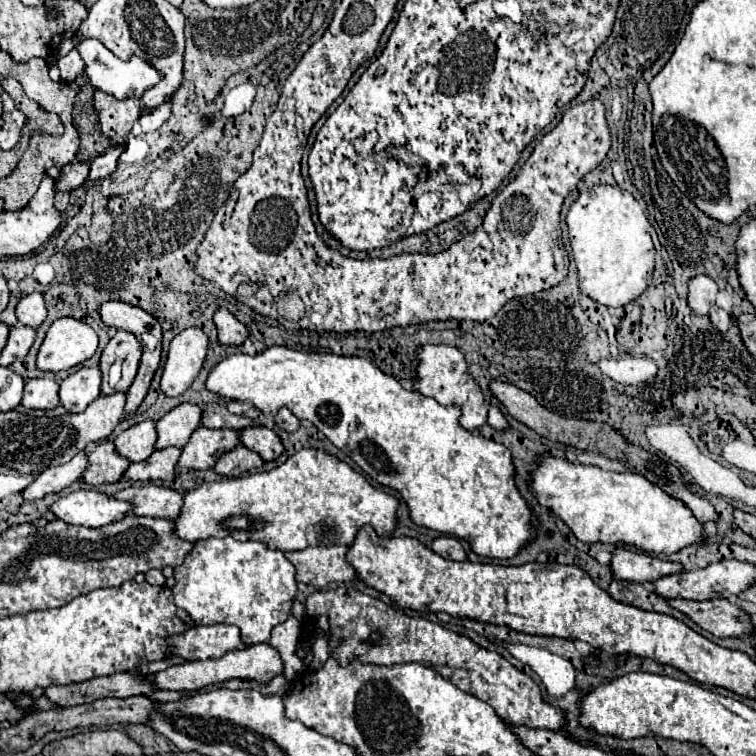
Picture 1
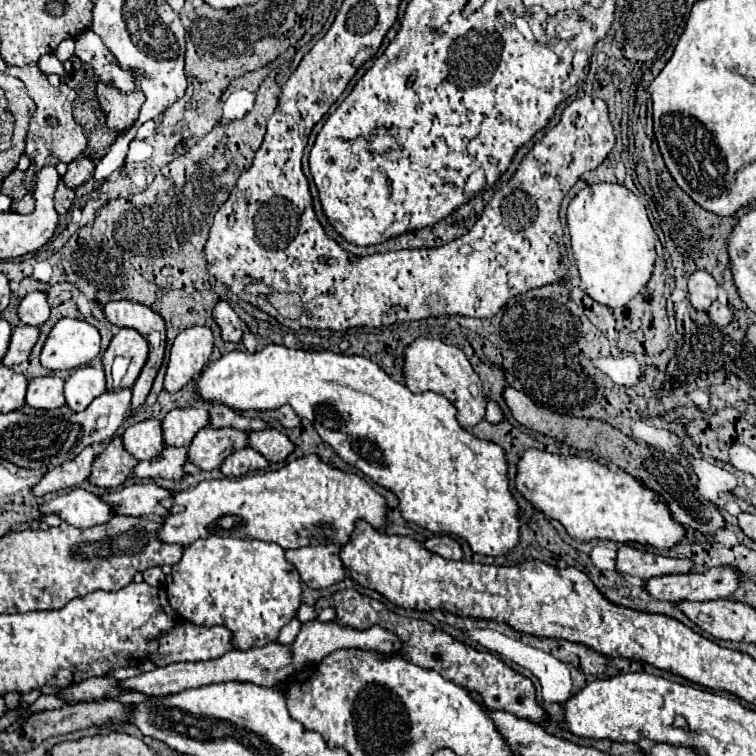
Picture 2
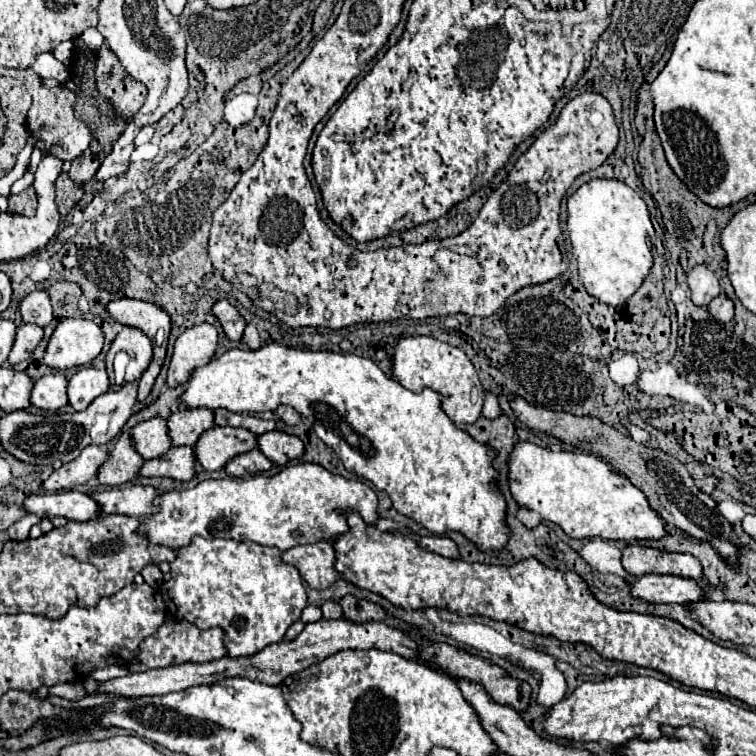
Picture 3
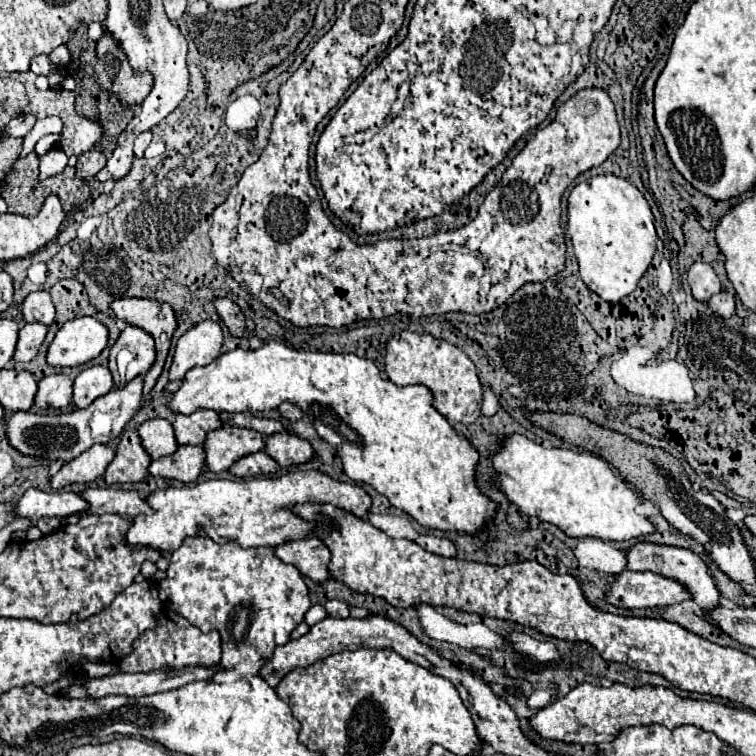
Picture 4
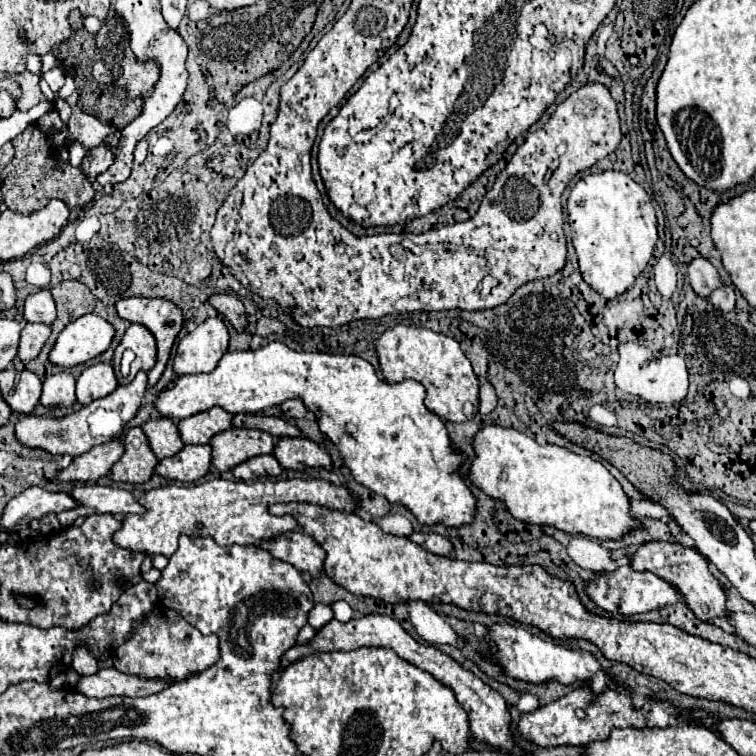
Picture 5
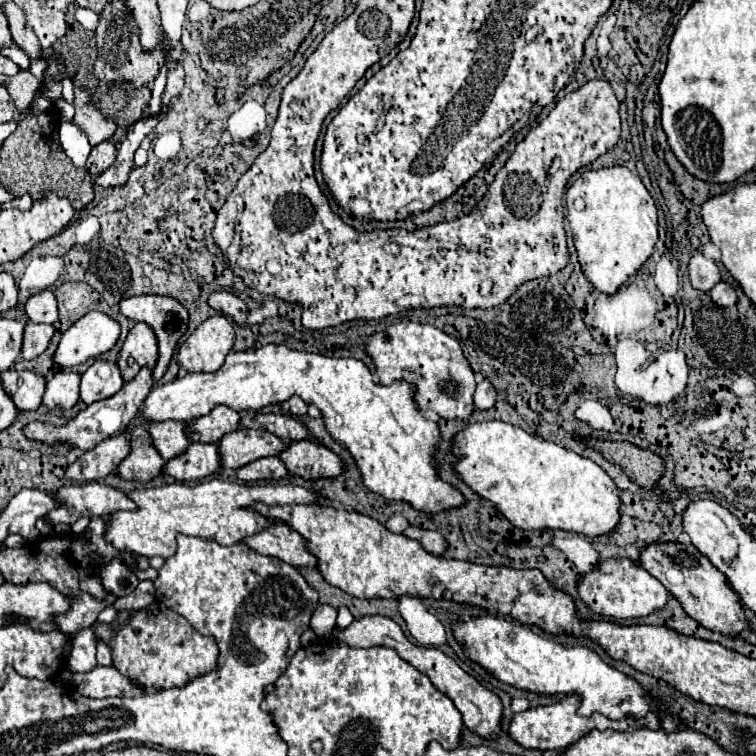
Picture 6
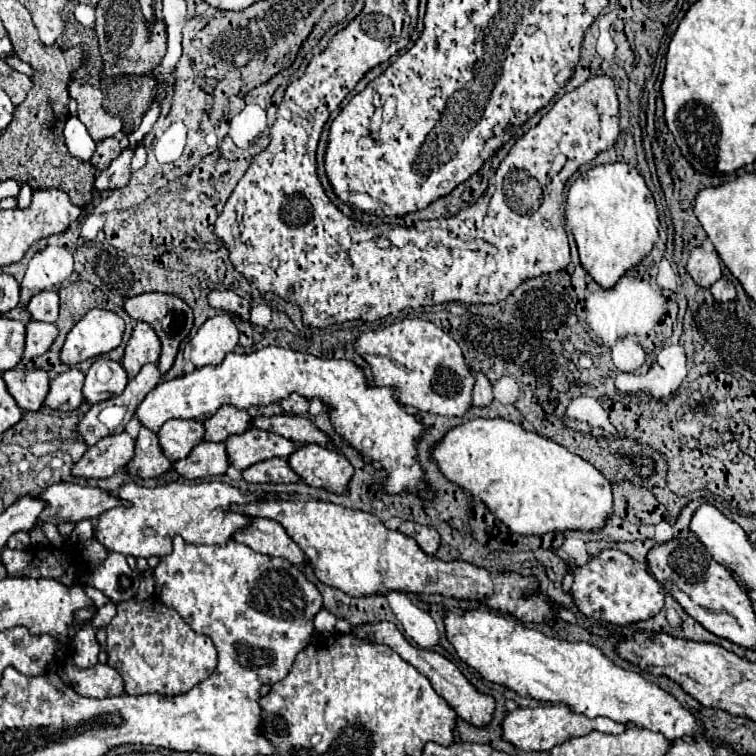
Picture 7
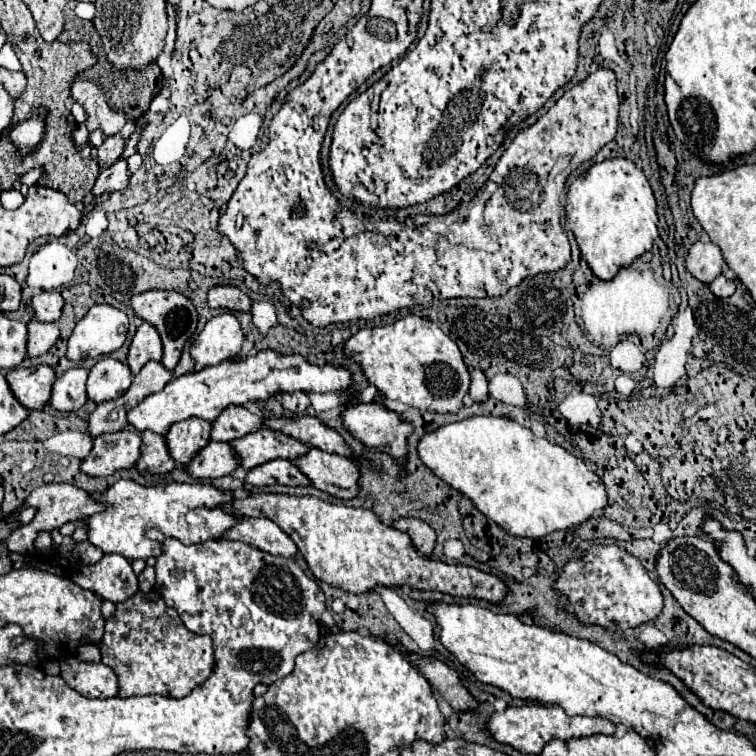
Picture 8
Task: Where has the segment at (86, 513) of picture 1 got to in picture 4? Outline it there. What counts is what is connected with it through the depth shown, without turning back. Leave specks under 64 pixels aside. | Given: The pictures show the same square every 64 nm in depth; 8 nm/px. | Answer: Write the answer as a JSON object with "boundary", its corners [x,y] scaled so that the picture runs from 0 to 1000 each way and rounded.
{"boundary":[[[40,646],[32,651],[26,664],[21,667],[21,683],[50,688],[56,683],[95,683],[116,675],[116,664],[101,651],[56,651]]]}

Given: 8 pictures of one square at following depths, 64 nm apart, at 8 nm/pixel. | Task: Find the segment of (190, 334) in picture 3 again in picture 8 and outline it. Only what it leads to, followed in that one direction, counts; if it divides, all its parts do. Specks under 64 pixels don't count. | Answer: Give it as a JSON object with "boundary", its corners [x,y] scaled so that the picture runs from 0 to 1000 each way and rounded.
{"boundary":[[[296,413],[278,421],[270,437],[257,447],[251,458],[251,471],[259,487],[272,487],[291,481],[299,474],[307,474],[317,466],[323,442],[317,426],[310,415]]]}

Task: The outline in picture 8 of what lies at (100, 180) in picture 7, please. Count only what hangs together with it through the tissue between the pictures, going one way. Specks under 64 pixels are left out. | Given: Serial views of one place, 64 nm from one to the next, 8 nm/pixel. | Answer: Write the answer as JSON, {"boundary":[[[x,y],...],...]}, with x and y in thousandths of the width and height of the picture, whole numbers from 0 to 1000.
{"boundary":[[[167,209],[153,212],[148,220],[132,225],[130,238],[122,249],[122,257],[132,259],[138,254],[153,254],[153,251],[164,251],[169,246],[169,214]]]}

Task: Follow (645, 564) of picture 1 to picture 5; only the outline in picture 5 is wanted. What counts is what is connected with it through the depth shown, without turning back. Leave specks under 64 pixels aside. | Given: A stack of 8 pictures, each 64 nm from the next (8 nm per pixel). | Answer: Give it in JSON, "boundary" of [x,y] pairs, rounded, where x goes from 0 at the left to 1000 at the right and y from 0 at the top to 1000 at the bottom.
{"boundary":[[[854,717],[836,733],[833,749],[844,757],[860,754],[868,762],[873,762],[876,767],[894,775],[899,780],[899,786],[905,788],[907,799],[913,802],[913,807],[931,823],[937,823],[947,815],[963,812],[960,786],[955,780],[955,772],[939,759],[934,741],[918,725],[907,725],[902,720],[889,720],[889,717]]]}

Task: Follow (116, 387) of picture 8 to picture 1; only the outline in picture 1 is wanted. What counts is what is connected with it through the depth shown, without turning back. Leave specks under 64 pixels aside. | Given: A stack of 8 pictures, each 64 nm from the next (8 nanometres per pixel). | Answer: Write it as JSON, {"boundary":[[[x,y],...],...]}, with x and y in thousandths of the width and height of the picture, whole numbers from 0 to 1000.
{"boundary":[[[130,484],[106,487],[79,505],[79,534],[90,545],[111,545],[122,529],[132,524],[135,495]]]}

